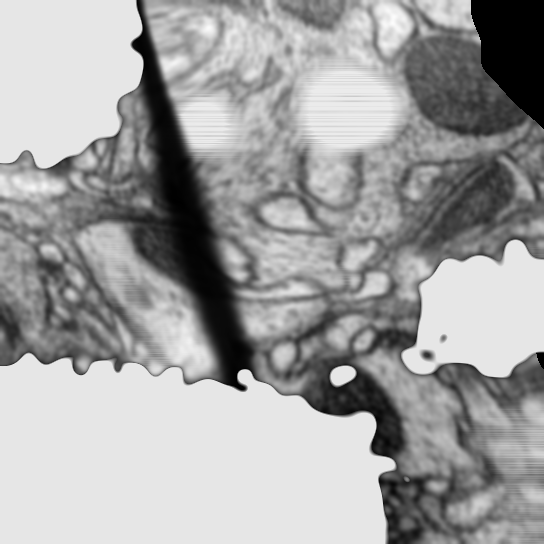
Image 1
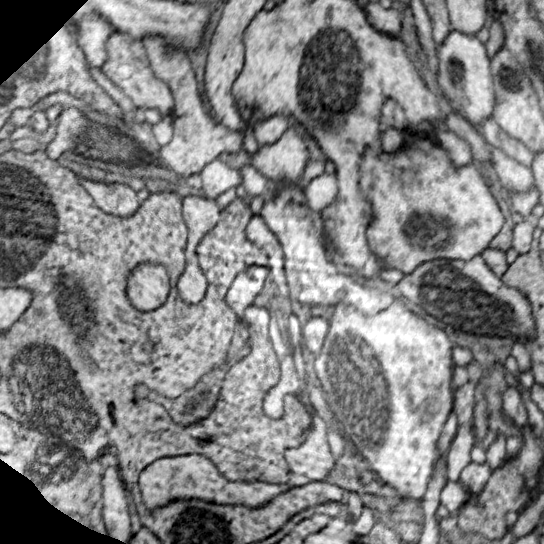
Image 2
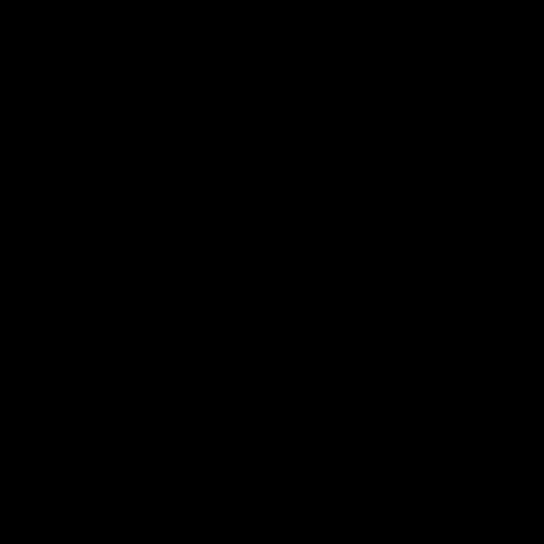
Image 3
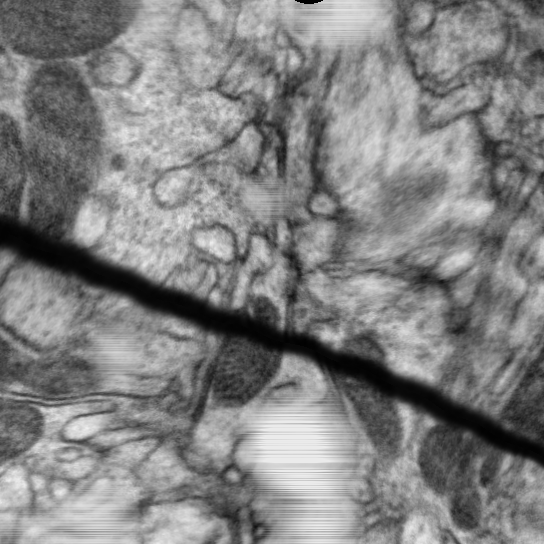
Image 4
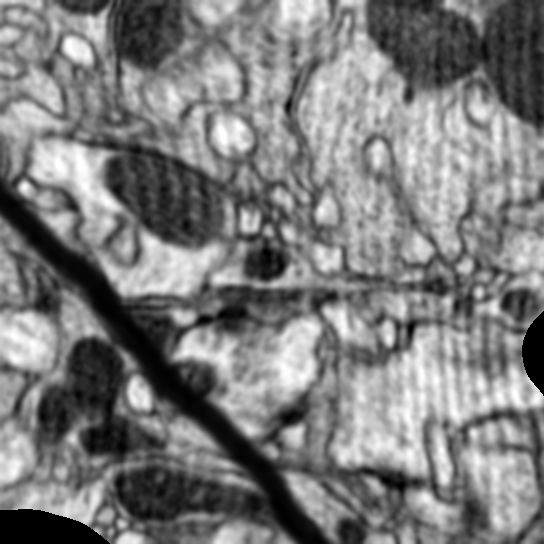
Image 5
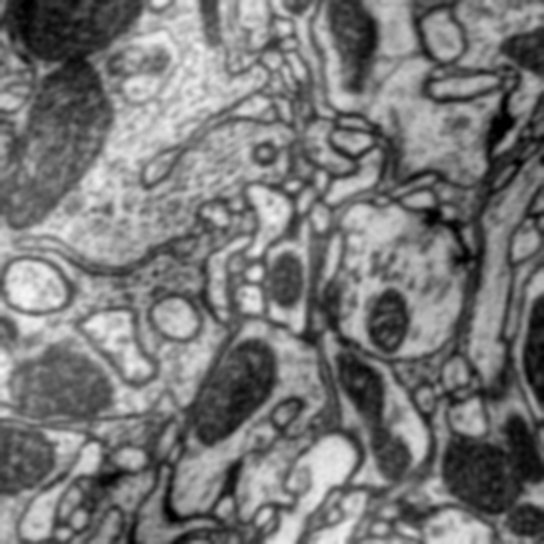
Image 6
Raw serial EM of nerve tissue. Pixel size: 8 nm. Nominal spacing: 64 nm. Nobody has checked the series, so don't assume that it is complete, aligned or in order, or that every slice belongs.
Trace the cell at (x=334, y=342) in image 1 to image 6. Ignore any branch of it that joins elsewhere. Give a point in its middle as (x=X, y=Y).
(x=343, y=187)

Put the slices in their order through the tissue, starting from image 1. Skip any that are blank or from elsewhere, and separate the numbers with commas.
1, 2, 4, 5, 6

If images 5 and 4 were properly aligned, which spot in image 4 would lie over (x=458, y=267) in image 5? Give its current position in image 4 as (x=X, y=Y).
(x=268, y=95)

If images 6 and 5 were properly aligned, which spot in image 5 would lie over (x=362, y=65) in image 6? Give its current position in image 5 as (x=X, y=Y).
(x=457, y=361)

